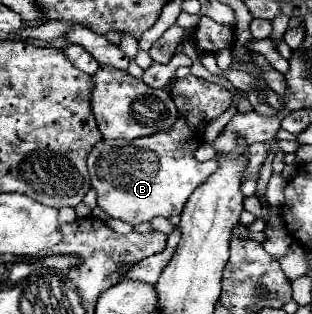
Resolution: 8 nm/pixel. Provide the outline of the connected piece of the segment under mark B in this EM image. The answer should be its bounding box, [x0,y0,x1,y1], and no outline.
[88,75,232,225]

